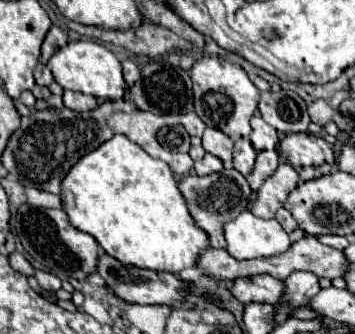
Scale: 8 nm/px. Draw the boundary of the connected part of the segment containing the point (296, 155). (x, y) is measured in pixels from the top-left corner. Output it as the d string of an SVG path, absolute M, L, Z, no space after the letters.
M287 134L279 142L279 154L295 168L301 166L319 166L323 162L333 164L333 144L325 142L315 134Z

